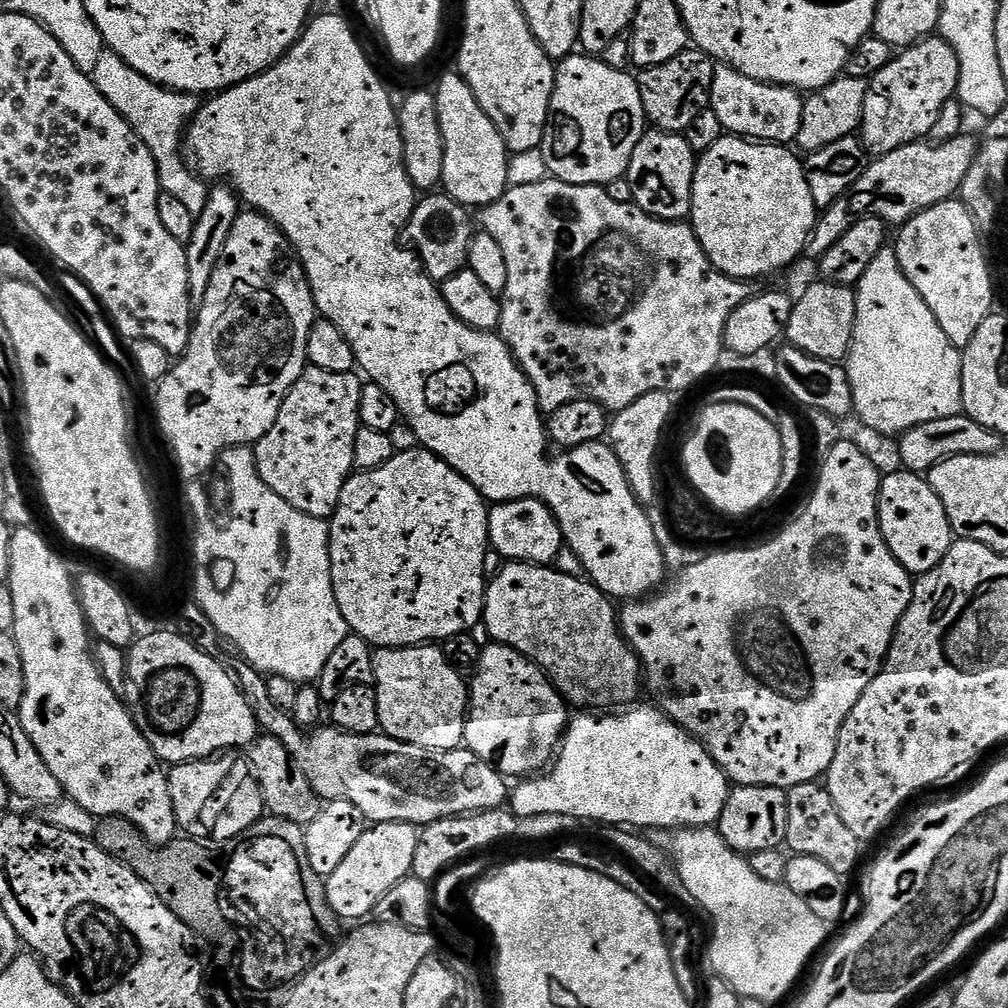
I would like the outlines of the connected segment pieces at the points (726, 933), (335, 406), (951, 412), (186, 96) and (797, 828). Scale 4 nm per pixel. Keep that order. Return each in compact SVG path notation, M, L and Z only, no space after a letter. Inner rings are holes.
M715 827L658 828L647 833L648 843L662 849L664 855L676 865L676 873L684 884L684 891L693 896L708 911L712 919L712 968L741 998L760 999L765 1002L780 1000L796 984L804 972L808 959L824 944L826 925L794 890L784 884L762 882L754 874L751 863L720 837Z
M305 367L298 382L282 402L278 418L274 418L274 426L270 426L270 430L266 430L263 438L254 445L256 465L258 474L262 474L262 482L266 482L266 486L270 486L278 498L286 498L294 510L302 510L302 514L310 514L310 518L331 521L342 494L342 486L353 475L354 438L362 426L358 414L361 387L361 377L355 371L330 374L330 370Z
M885 246L876 255L874 262L870 262L870 266L866 266L866 274L862 274L860 281L854 285L854 291L856 294L856 325L852 335L852 348L846 357L846 371L852 391L852 410L855 419L860 419L872 432L881 432L884 436L896 438L909 432L914 426L922 426L926 422L934 422L938 418L961 415L964 407L964 399L962 398L962 362L964 358L961 349L955 348L950 342L950 338L946 338L946 334L942 334L942 326L938 326L938 318L934 318L934 314L930 310L930 306L926 306L922 294L918 294L918 290L914 290L910 278L906 278L906 274L896 257L895 247Z
M107 50L102 54L102 58L98 58L98 66L94 66L90 75L102 98L106 98L106 102L110 102L110 106L114 106L114 110L118 110L118 114L122 114L126 122L130 122L130 126L140 135L142 142L150 146L150 154L154 154L154 162L158 166L163 195L178 198L178 202L183 202L192 216L200 216L202 209L206 207L210 188L189 167L182 155L182 141L185 139L186 129L198 111L197 97L186 92L173 92L170 88L147 80L145 76L138 74L138 70L122 62L118 54Z
M820 782L799 784L787 789L787 793L787 851L798 856L818 858L818 862L826 862L826 866L830 866L834 874L845 878L851 877L851 872L860 860L862 842L854 838L853 832L846 827L846 822L842 822L842 814L838 814L838 806L834 806L834 798L830 798L827 787Z

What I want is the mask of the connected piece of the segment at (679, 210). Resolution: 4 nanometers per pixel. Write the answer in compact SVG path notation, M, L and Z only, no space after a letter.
M659 130L645 131L638 146L634 146L632 161L626 173L626 179L634 190L632 203L638 205L646 215L659 220L683 221L692 210L697 159L697 153L690 150L683 135Z

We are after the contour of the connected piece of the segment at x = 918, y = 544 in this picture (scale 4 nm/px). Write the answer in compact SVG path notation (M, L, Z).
M899 470L880 481L880 529L886 546L900 565L913 574L934 570L952 549L954 533L946 510L921 473Z

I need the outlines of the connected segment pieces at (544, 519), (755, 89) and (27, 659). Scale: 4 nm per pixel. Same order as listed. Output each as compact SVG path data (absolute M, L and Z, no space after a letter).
M505 500L496 502L488 510L488 543L491 551L496 552L508 562L517 564L538 564L552 566L556 563L556 555L565 547L564 535L554 518L552 511L541 500Z
M720 66L714 74L710 106L714 114L718 114L718 122L722 122L725 133L753 142L788 146L795 141L798 126L802 126L804 101L805 97L797 89L758 82L746 78L746 74L738 70Z
M32 526L17 528L11 533L8 541L8 578L6 583L9 590L14 594L14 626L12 627L11 635L16 638L18 654L22 658L22 670L26 678L24 697L18 709L19 727L24 729L24 732L30 738L30 742L38 750L42 762L46 762L50 774L54 774L54 778L58 778L63 795L67 799L78 802L78 806L90 810L90 814L94 817L119 818L121 821L131 824L133 829L141 832L151 844L157 846L171 845L172 841L177 839L178 825L172 799L170 798L170 790L168 789L168 772L166 771L165 765L154 754L150 742L146 742L146 738L143 732L140 731L140 727L133 722L132 714L127 703L125 703L121 696L114 694L114 690L110 690L110 686L104 681L104 676L100 673L99 668L96 667L93 645L91 643L88 645L90 629L87 621L84 619L83 611L80 609L74 576L68 573L68 568L60 561L59 554L44 541L43 534L35 532L34 529L35 527Z

